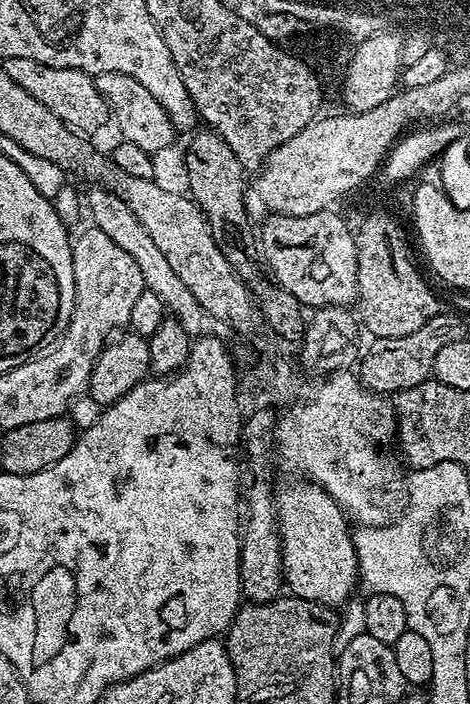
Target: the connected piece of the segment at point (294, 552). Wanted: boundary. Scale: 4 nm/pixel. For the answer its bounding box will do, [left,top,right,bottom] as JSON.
[275,482,360,606]

